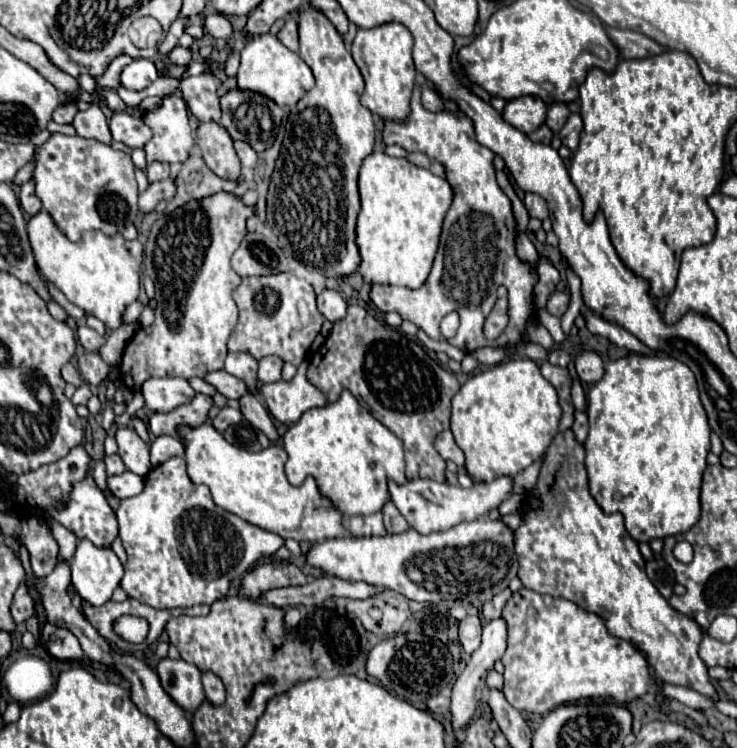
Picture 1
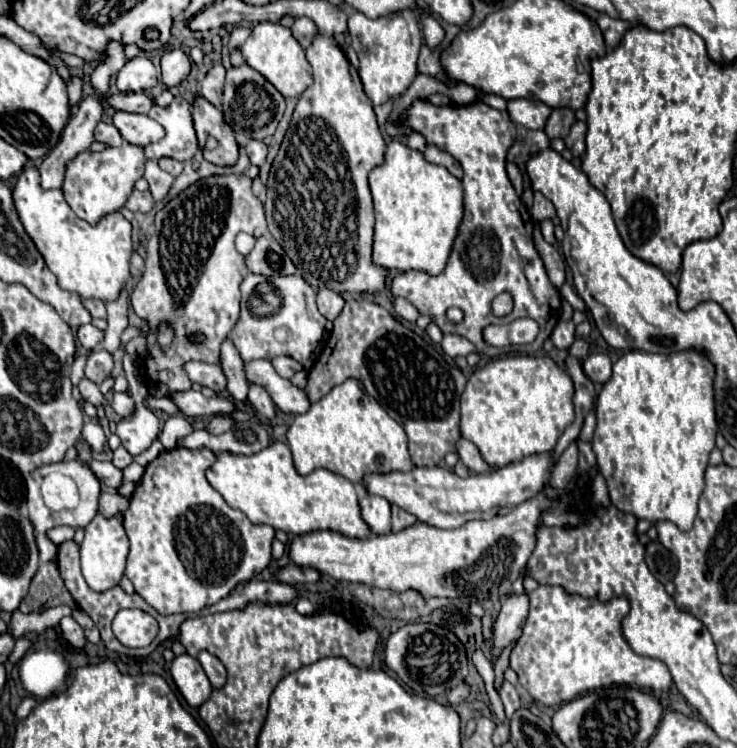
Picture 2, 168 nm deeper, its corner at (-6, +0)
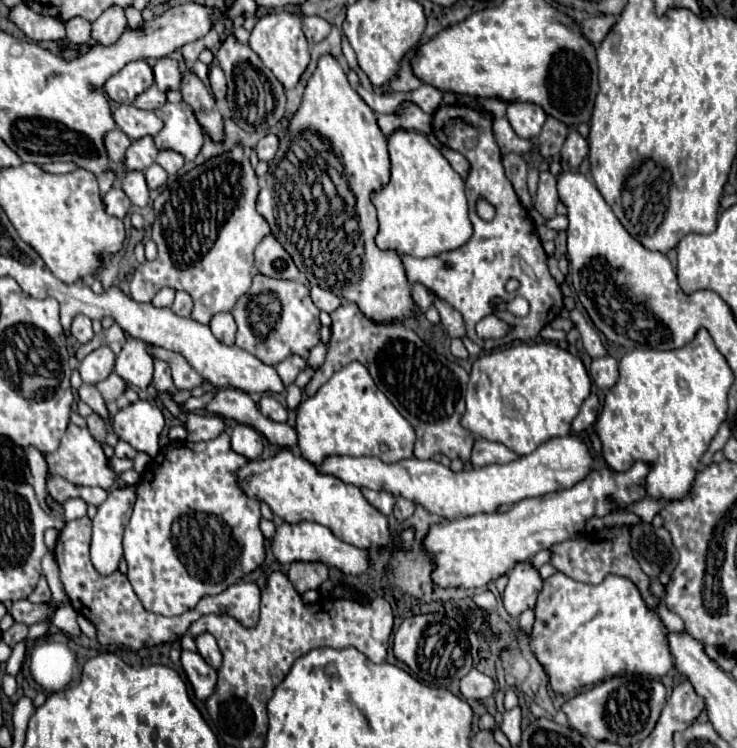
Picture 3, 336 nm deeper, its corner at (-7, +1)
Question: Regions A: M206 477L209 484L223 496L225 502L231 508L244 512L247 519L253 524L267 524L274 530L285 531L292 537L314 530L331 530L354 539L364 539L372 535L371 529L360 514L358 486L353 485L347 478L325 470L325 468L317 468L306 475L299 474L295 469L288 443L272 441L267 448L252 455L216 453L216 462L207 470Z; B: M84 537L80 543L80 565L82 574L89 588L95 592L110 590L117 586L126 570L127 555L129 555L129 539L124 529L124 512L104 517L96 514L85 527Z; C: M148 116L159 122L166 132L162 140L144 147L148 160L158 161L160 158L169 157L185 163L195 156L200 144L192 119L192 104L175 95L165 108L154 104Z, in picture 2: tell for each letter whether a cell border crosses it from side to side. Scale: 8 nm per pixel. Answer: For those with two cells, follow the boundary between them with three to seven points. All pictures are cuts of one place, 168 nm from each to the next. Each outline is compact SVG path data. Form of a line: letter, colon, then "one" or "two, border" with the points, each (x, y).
A: one
B: one
C: one

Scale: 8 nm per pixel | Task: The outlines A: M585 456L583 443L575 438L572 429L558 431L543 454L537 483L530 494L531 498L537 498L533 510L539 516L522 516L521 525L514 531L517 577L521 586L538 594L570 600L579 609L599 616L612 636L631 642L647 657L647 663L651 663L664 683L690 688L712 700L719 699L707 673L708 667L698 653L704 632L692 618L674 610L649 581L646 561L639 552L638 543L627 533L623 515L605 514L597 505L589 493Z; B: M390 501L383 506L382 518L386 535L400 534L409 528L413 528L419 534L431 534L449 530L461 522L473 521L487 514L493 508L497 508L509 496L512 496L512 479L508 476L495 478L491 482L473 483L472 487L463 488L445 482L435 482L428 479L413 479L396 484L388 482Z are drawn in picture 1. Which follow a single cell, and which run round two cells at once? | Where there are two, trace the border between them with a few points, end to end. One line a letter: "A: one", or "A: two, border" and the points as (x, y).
A: one
B: two, border (390, 500), (401, 514), (410, 527)

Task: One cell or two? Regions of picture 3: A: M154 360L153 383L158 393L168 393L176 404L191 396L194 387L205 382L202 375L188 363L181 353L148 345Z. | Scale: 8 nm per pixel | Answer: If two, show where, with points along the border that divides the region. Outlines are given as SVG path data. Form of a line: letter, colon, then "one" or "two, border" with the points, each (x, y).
A: two, border (152, 356), (165, 360), (169, 365), (173, 384), (178, 389), (186, 389), (189, 392)

